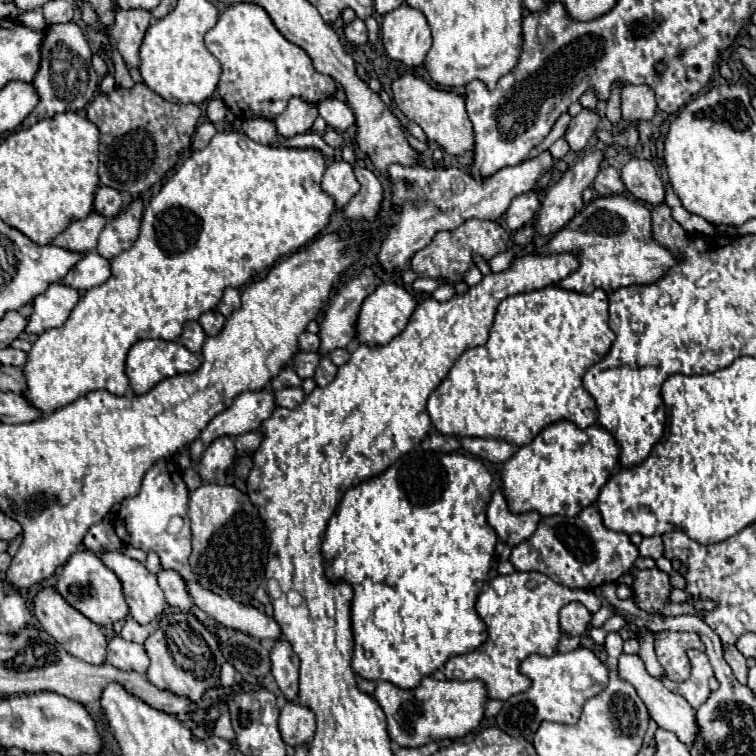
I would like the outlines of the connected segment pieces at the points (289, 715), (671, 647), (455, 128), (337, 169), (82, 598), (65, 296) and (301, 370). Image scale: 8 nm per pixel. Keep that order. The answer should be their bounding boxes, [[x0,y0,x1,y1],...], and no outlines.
[[278,701,316,747],[654,631,704,681],[392,75,474,155],[322,161,360,211],[58,551,130,629],[26,283,80,335],[294,353,318,379]]

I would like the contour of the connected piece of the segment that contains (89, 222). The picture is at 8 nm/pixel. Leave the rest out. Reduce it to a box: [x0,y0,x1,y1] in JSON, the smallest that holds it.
[52,213,106,253]

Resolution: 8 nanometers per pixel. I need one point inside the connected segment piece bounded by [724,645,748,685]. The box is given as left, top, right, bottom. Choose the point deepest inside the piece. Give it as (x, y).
(734, 658)

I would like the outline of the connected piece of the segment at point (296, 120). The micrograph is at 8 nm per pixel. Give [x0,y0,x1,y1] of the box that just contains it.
[274,99,318,139]

